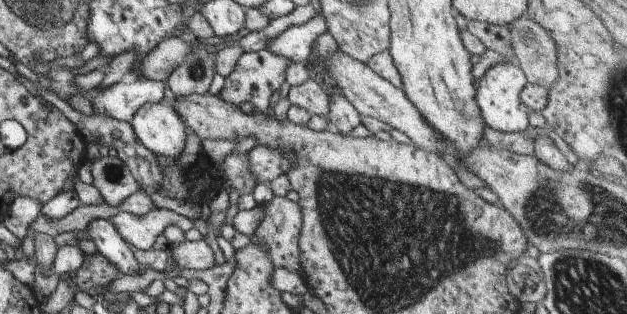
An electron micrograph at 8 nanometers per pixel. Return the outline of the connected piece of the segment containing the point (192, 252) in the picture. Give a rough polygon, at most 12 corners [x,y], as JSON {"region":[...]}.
{"region":[[203,238],[169,249],[179,272],[214,266]]}

